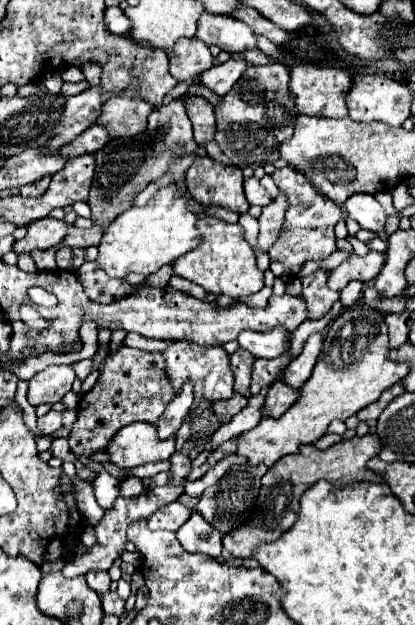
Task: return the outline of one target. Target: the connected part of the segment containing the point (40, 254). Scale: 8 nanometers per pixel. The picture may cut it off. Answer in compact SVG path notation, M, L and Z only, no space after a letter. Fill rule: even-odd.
M49 249L49 251L33 251L31 257L37 265L39 271L55 271L57 265L55 265L55 251L57 249Z

